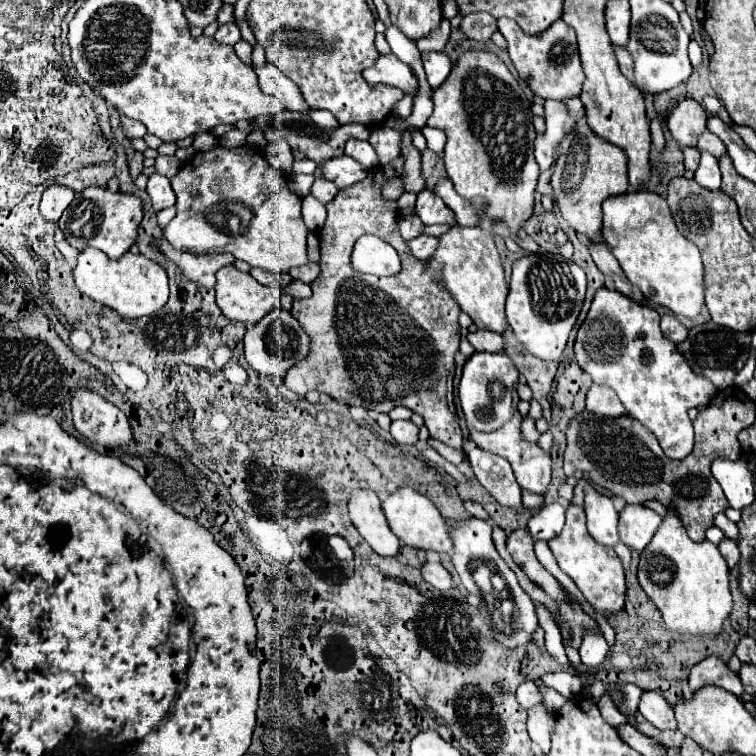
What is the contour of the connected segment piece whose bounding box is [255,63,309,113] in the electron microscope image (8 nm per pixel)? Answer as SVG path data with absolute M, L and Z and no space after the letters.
M265 63L263 67L255 67L255 73L259 77L259 87L263 93L281 99L287 109L293 109L299 113L309 111L305 101L301 101L301 93L297 93L297 85L293 85L293 81L281 75L281 71L275 65Z

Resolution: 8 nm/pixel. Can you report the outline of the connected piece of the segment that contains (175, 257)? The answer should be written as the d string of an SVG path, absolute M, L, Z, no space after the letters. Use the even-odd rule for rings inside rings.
M155 239L151 243L153 249L157 249L161 255L165 255L169 261L173 261L181 273L207 289L215 287L215 271L227 265L233 265L235 257L231 253L215 253L215 255L195 255L189 251L177 251L171 247L171 243L167 239Z

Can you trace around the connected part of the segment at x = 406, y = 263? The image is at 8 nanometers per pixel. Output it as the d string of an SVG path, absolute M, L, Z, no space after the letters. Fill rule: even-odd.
M369 169L367 171L367 177L365 181L359 181L357 185L351 185L349 189L343 189L335 195L333 201L327 203L327 221L323 225L323 229L319 231L319 243L321 243L321 261L319 261L319 267L321 267L321 273L317 275L317 279L311 283L311 289L313 289L313 295L309 299L297 299L293 301L293 309L291 309L291 315L301 323L303 331L309 335L309 341L311 341L311 347L309 347L309 353L305 359L301 359L299 363L295 363L287 375L285 375L285 385L297 393L297 395L305 395L307 391L315 389L319 393L327 393L331 395L333 399L341 399L345 405L359 405L359 407L365 407L365 409L371 409L371 411L377 411L377 413L389 413L393 407L397 405L403 405L403 407L409 407L413 413L421 415L425 419L425 427L429 429L429 435L457 451L463 451L461 443L463 443L463 437L461 437L461 429L459 429L459 419L457 419L457 413L455 413L455 407L453 407L453 377L455 377L455 353L459 349L459 323L457 323L457 317L461 313L461 309L455 305L455 301L449 297L449 293L445 293L445 289L441 289L441 285L437 285L437 281L429 281L429 277L421 277L421 269L425 269L425 263L415 259L405 241L401 239L399 235L399 229L397 229L397 203L395 201L383 201L381 199L381 187L383 183L387 181L387 177L383 175L383 169ZM361 235L375 235L387 243L391 243L397 253L399 253L399 259L403 263L403 269L399 275L395 277L369 277L369 275L359 275L351 269L351 251L353 251L353 245L355 241L361 237Z

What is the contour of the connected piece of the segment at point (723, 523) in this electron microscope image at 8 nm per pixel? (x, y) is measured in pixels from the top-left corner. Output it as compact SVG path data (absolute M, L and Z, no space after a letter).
M719 513L715 517L715 525L725 533L725 537L729 537L733 541L739 541L739 529L737 529L737 525L731 519L727 519L723 513Z

